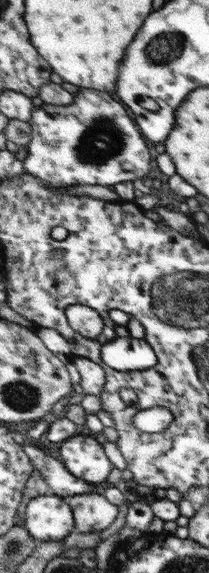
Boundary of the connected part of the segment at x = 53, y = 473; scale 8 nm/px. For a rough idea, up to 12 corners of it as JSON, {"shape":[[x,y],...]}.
{"shape":[[33,442],[24,449],[53,493],[73,497],[95,485],[73,475],[63,461]]}

